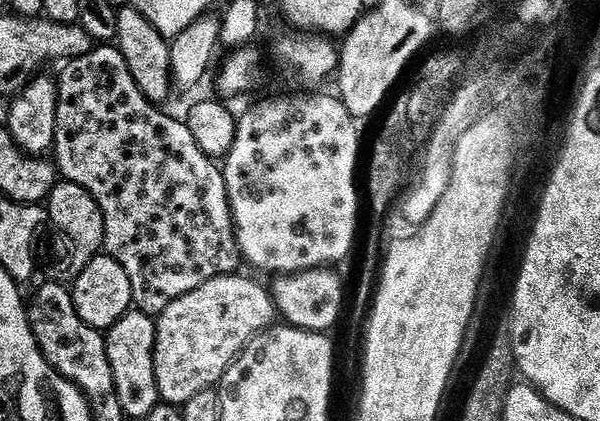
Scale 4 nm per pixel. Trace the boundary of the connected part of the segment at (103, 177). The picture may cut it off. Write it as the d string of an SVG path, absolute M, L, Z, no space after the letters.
M98 44L94 49L89 50L84 56L79 58L71 58L65 63L66 66L62 70L62 75L57 75L56 81L58 84L58 107L56 108L56 136L54 137L54 149L52 151L53 161L56 163L59 175L67 182L75 182L80 184L87 190L100 204L100 212L104 212L104 228L106 229L106 244L104 247L105 253L110 257L115 258L117 262L125 268L130 277L132 284L132 292L134 293L134 302L137 309L151 315L157 315L166 305L172 300L176 300L180 296L184 296L188 292L192 292L196 288L200 288L202 282L207 282L209 278L217 278L219 274L232 274L239 269L238 265L243 265L244 259L242 252L238 248L238 231L234 229L234 217L230 211L230 200L228 192L226 191L226 175L223 167L219 165L215 159L209 158L207 154L200 148L200 144L196 144L196 136L192 136L192 132L186 127L185 121L181 117L173 118L170 114L165 114L162 108L159 108L155 103L151 102L149 98L144 96L144 92L140 92L140 84L136 84L136 76L132 76L132 72L128 68L128 60L124 60L124 56L113 45Z

